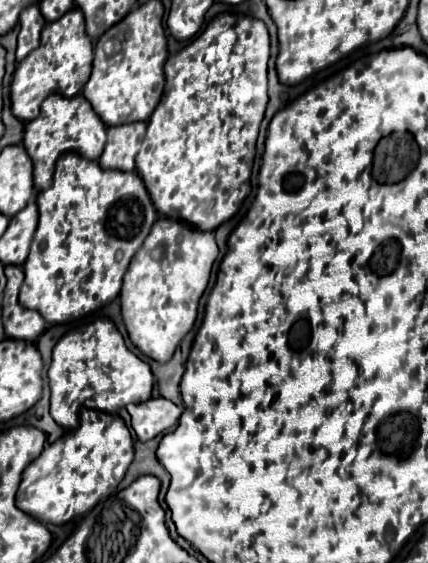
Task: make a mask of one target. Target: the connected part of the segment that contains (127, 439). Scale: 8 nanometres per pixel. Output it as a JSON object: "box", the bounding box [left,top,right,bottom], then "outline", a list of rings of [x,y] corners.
{"box":[16,408,134,524],"outline":[[[82,408],[80,426],[66,432],[30,462],[22,474],[16,506],[42,524],[66,524],[116,492],[134,458],[132,436],[116,414]]]}

